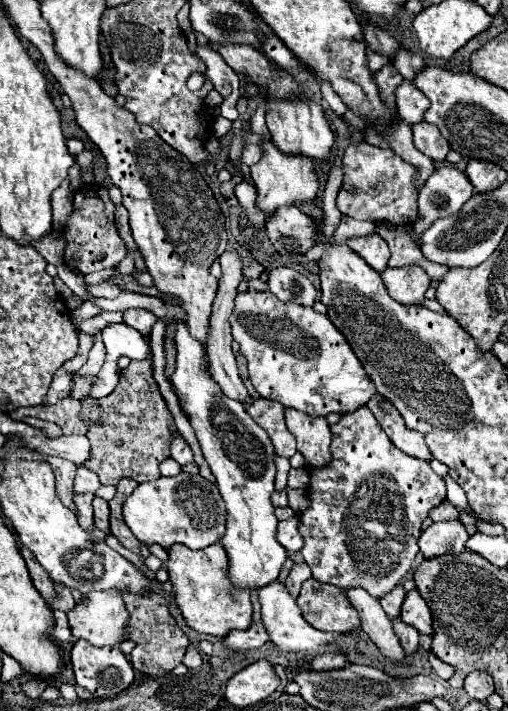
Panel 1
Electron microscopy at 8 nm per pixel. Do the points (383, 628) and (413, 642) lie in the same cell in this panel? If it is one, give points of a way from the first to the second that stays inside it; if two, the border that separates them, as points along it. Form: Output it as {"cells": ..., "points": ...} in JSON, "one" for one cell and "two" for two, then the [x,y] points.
{"cells":"two","points":[[392,620],[393,629],[397,634],[398,640],[400,640],[401,647],[403,647],[403,649],[405,650],[406,656]]}

